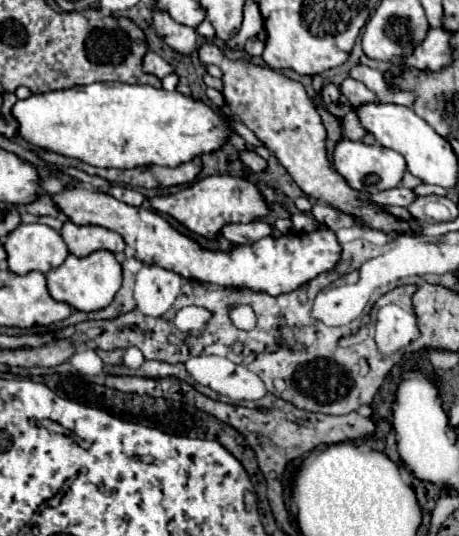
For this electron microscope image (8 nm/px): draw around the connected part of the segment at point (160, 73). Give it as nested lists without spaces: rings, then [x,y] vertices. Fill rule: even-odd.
[[[146,52],[144,60],[142,60],[142,70],[148,72],[148,74],[154,74],[158,78],[164,78],[164,76],[174,72],[174,68],[154,52]]]

